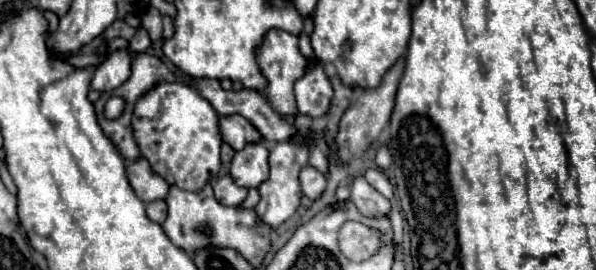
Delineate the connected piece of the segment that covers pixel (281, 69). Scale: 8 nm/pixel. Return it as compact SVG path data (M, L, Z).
M271 29L257 53L257 61L259 67L263 71L263 75L267 77L269 85L263 91L265 97L269 99L269 105L279 113L279 115L295 115L297 107L295 107L295 95L293 95L293 85L295 81L305 75L305 67L309 67L309 59L301 55L299 51L299 37L291 35L287 31L281 29Z

